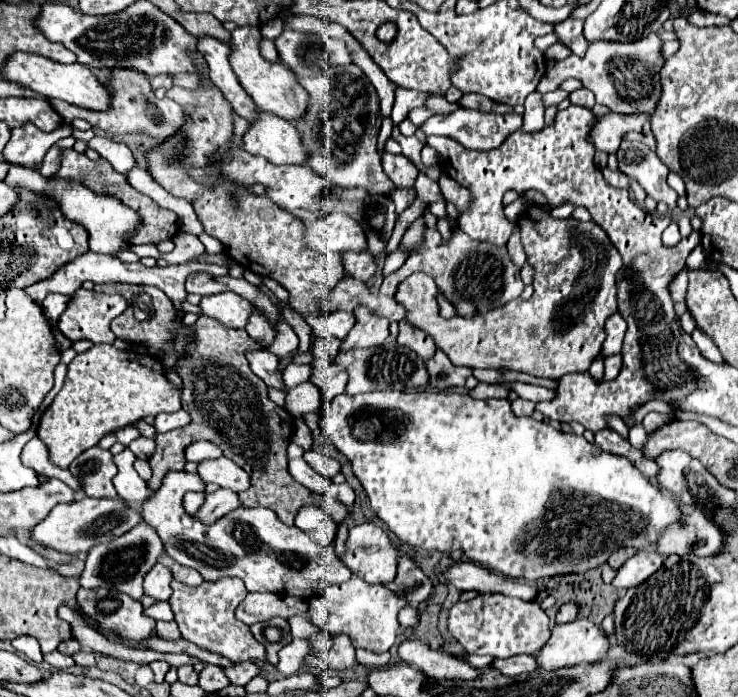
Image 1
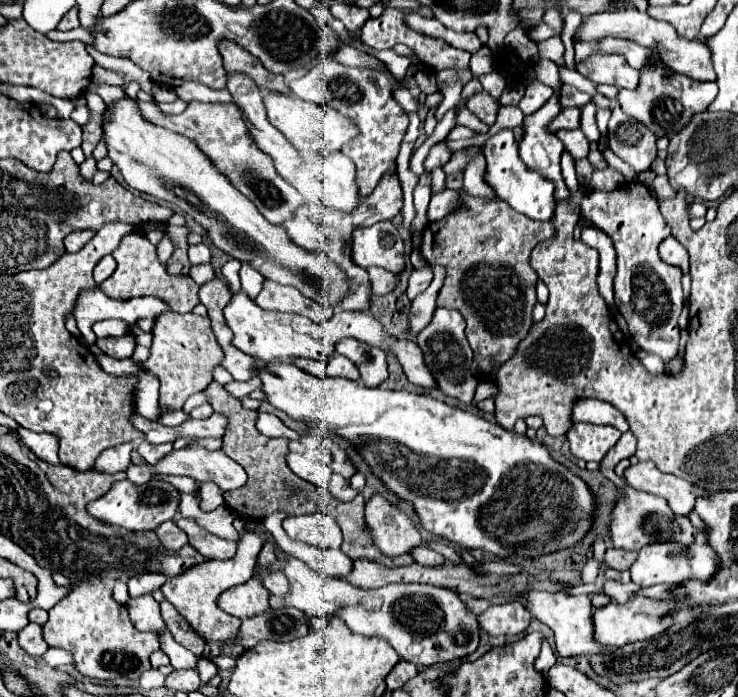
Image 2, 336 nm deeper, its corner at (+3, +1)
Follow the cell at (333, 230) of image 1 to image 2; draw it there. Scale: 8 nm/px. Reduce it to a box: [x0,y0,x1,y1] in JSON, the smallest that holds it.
[351,221,403,273]

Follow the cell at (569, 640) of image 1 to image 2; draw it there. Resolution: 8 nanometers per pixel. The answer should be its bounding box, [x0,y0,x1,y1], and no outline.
[593,597,673,647]

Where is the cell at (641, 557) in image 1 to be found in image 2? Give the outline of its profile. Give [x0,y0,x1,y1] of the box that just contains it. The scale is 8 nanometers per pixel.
[631,543,717,587]

